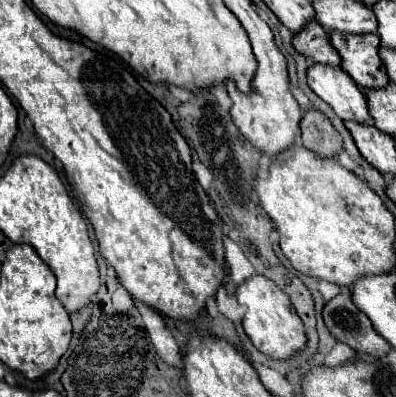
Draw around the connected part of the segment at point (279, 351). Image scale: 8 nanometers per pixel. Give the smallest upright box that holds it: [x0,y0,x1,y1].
[236,275,306,359]

